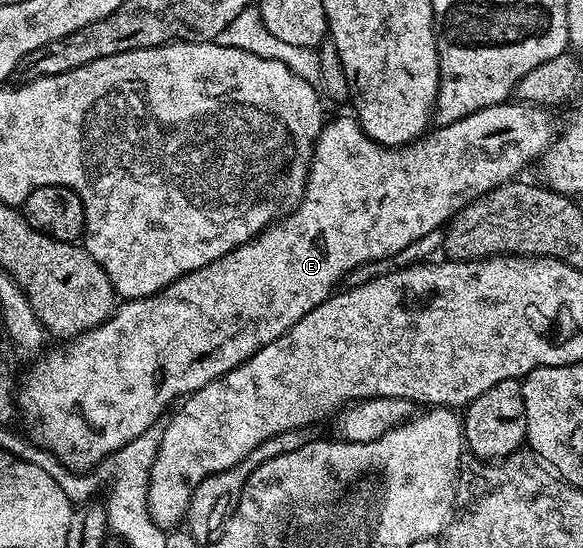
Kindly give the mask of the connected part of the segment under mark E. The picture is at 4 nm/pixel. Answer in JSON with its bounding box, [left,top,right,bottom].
[16,103,556,471]

